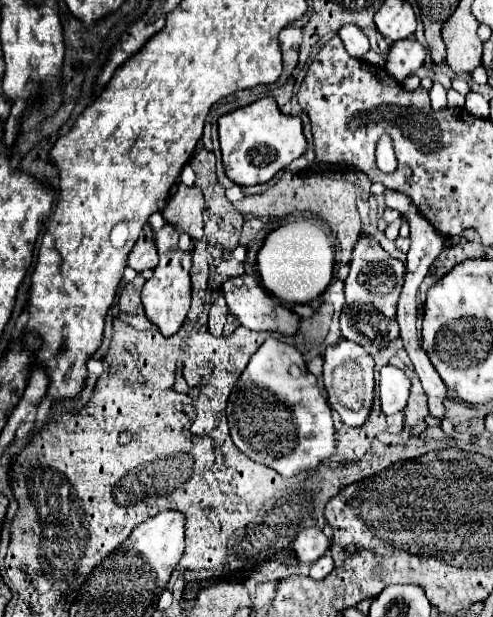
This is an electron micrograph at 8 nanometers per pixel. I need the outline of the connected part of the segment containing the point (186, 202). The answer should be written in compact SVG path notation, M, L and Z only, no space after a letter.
M178 183L174 195L162 209L162 215L178 231L186 231L192 239L200 239L204 229L202 211L204 211L202 191L198 187L188 187L184 183Z

